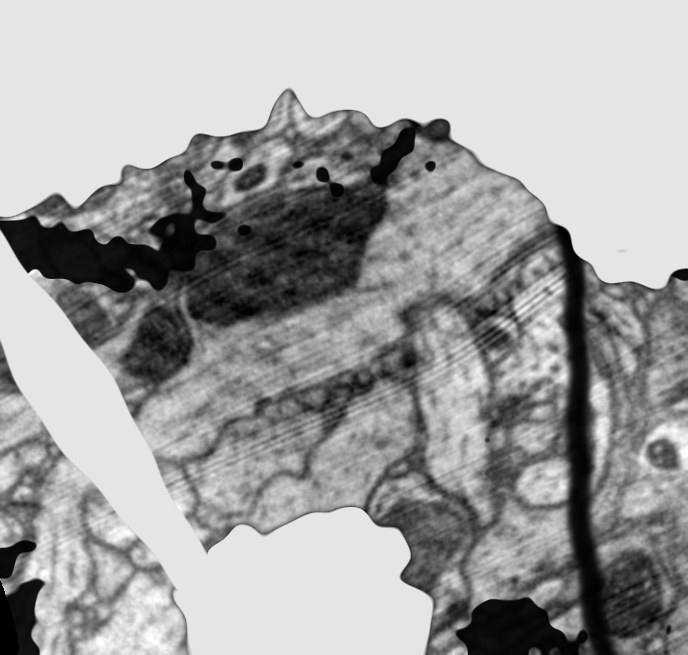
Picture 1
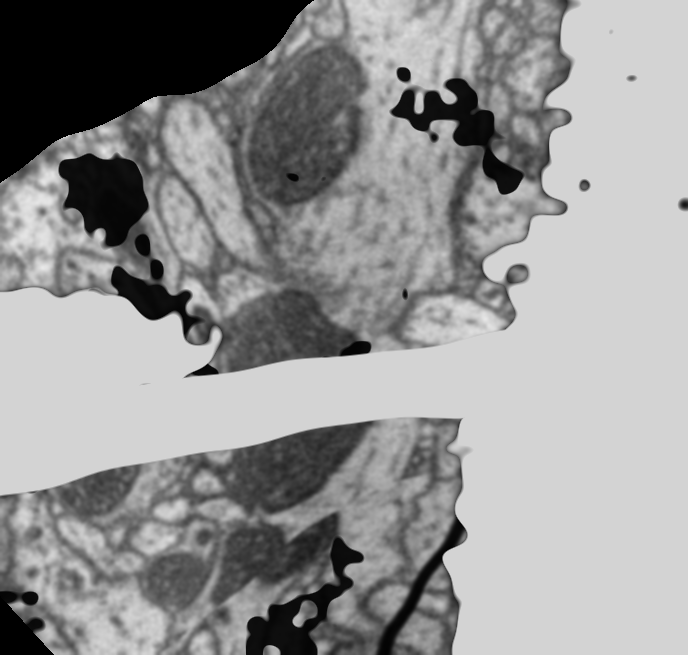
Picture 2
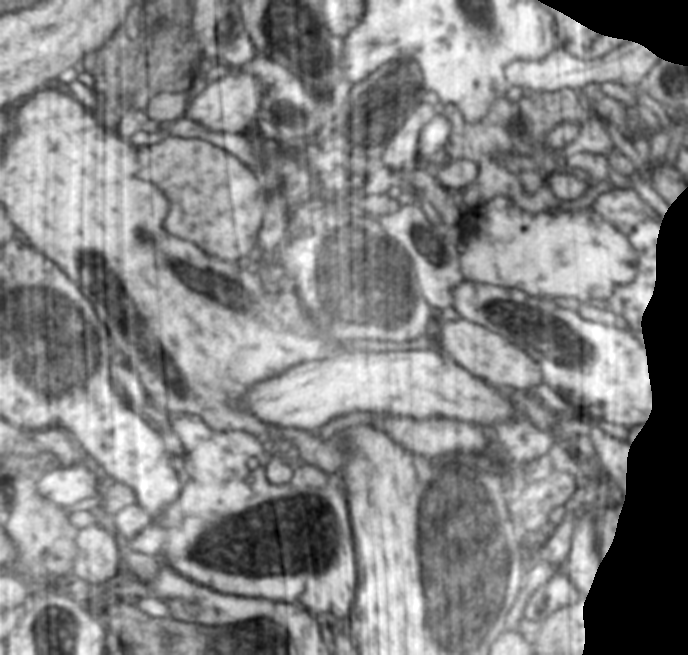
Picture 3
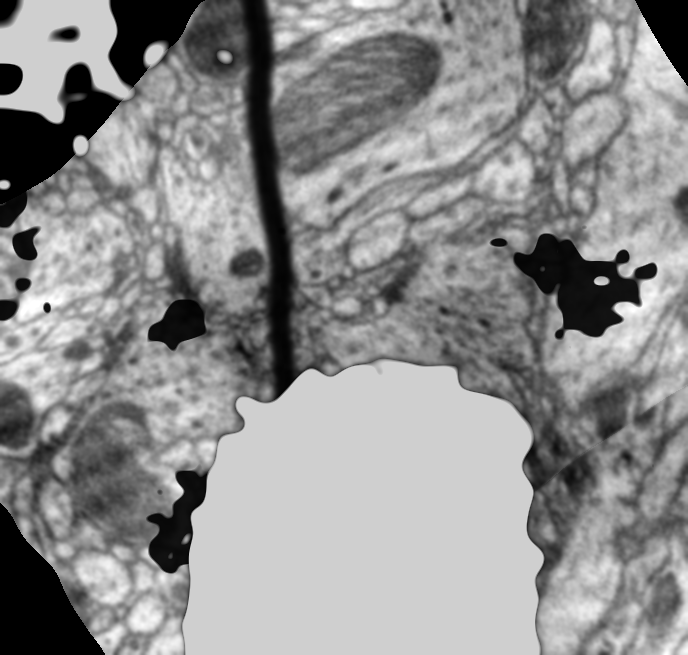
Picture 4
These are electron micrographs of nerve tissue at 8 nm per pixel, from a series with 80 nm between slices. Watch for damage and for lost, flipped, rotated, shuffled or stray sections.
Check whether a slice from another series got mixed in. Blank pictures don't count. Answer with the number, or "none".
4

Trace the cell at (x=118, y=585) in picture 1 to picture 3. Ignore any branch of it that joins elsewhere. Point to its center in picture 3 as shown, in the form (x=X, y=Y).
(x=164, y=108)

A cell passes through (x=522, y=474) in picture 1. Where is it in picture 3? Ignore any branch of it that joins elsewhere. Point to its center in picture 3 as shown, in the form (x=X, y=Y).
(x=65, y=485)

